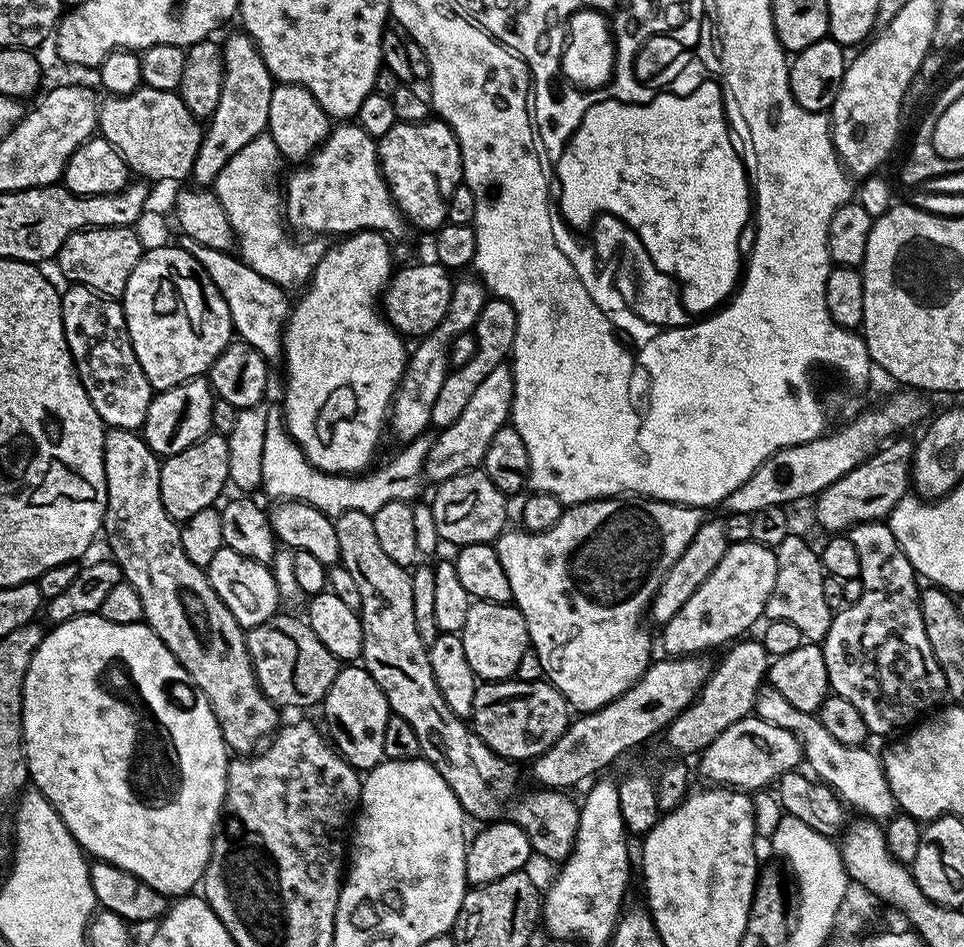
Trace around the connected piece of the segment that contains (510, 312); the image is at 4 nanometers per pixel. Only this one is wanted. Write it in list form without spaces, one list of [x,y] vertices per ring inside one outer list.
[[[489,298],[486,306],[482,306],[482,314],[478,314],[474,329],[476,349],[470,362],[455,365],[449,371],[446,382],[442,382],[442,390],[438,390],[438,398],[434,401],[432,411],[433,429],[439,430],[455,422],[462,414],[462,409],[470,402],[470,397],[478,391],[478,386],[494,371],[494,366],[505,363],[511,357],[517,330],[518,314],[514,314],[514,306],[505,300]]]

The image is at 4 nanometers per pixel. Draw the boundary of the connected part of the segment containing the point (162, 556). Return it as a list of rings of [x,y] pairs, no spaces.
[[[108,428],[105,431],[106,510],[102,532],[105,537],[108,535],[111,559],[122,570],[124,580],[138,590],[138,598],[142,598],[144,620],[148,627],[156,631],[158,638],[162,638],[174,658],[178,658],[180,665],[187,670],[188,679],[210,702],[225,744],[233,753],[252,754],[277,731],[281,713],[258,686],[245,629],[240,627],[234,614],[230,614],[222,598],[218,598],[210,586],[207,571],[190,562],[190,558],[186,558],[186,550],[182,550],[180,524],[172,520],[170,514],[166,514],[166,506],[162,506],[161,463],[161,457],[150,450],[139,431],[130,428]]]

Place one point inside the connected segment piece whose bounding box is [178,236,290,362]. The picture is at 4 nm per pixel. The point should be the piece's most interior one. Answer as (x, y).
(258, 309)

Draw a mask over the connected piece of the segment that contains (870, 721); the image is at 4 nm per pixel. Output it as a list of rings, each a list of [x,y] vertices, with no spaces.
[[[875,520],[855,524],[850,529],[850,535],[858,550],[862,596],[858,602],[839,609],[833,615],[830,630],[822,642],[828,686],[835,695],[846,698],[846,702],[854,702],[873,737],[891,737],[896,734],[891,732],[904,727],[907,729],[925,714],[931,713],[941,703],[939,700],[945,699],[948,687],[938,666],[938,658],[934,658],[934,650],[930,650],[930,638],[926,638],[920,609],[921,585],[916,584],[918,574],[906,558],[902,546],[898,546],[894,530],[890,530],[887,522]]]

